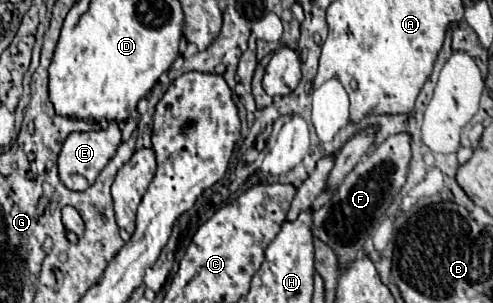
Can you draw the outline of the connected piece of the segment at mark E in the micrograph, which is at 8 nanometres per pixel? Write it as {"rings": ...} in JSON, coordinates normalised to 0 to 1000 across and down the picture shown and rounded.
{"rings":[[[223,406],[219,426],[207,426],[207,432],[146,439],[130,465],[126,498],[122,498],[122,518],[118,518],[118,578],[122,578],[122,597],[138,624],[146,624],[146,630],[174,630],[195,597],[195,584],[215,551],[215,538],[231,518],[239,479],[243,479],[243,426],[239,426],[239,406]]]}

